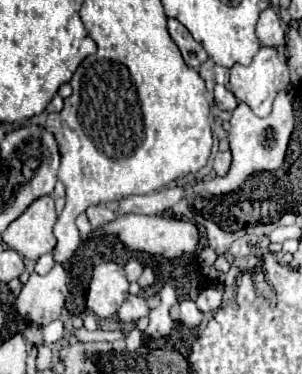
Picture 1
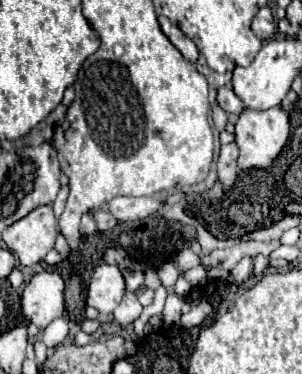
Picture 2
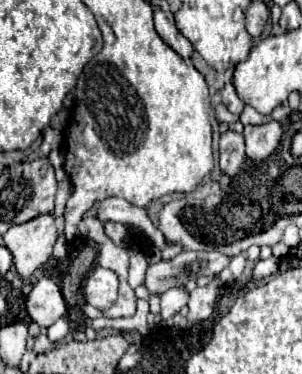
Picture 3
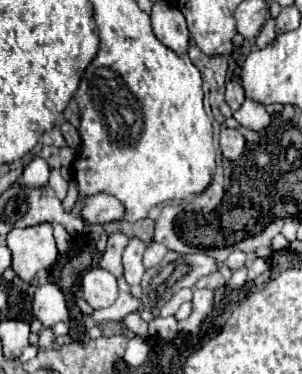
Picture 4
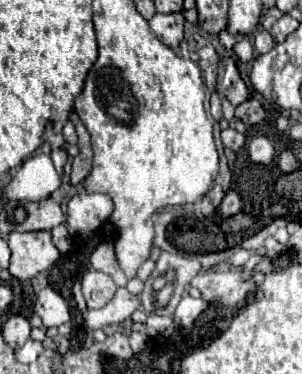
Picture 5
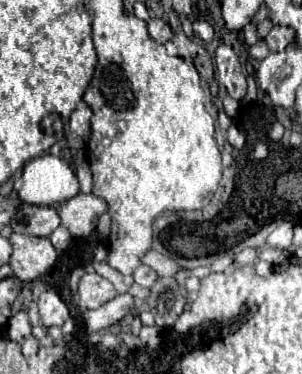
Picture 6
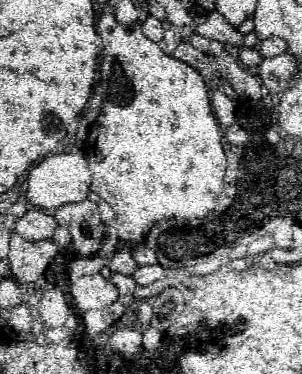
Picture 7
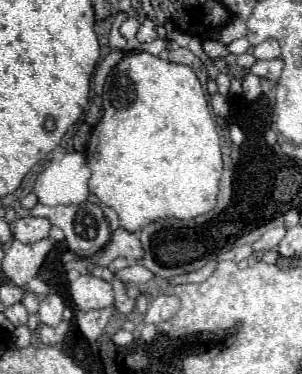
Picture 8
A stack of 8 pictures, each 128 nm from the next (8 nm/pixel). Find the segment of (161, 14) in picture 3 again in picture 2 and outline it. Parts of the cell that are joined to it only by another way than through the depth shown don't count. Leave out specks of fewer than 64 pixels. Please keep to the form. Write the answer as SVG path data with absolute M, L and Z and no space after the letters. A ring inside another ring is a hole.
M160 16L158 20L160 20L162 32L168 36L168 40L182 52L182 56L184 56L186 60L190 60L192 64L196 64L196 60L198 60L198 56L200 56L196 44L194 44L194 42L192 42L192 40L176 26L176 24L172 24L166 16Z

